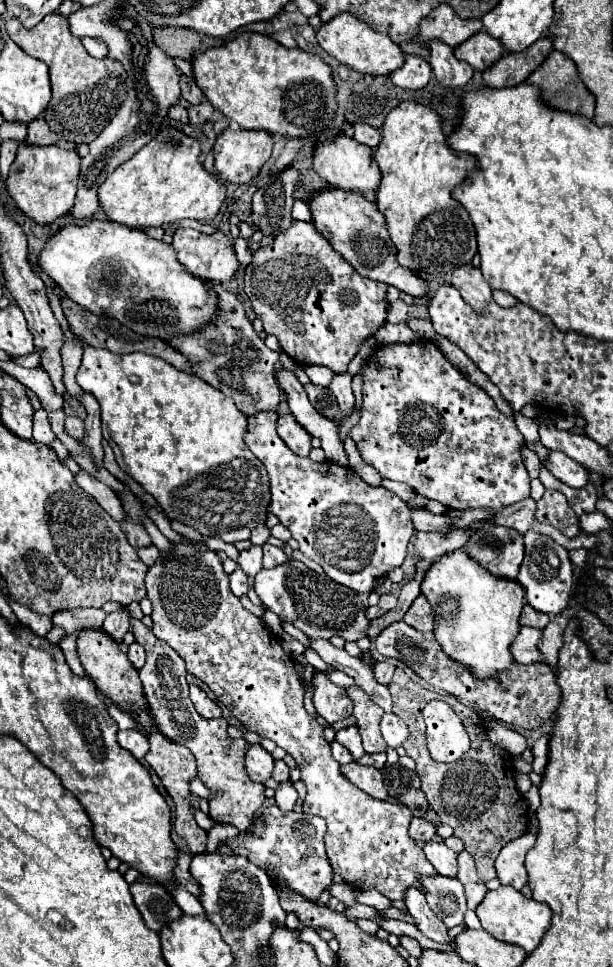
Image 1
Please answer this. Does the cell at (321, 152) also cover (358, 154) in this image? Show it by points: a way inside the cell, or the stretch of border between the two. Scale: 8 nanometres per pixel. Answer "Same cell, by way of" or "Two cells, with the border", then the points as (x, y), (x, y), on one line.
Same cell, by way of (357, 155)

